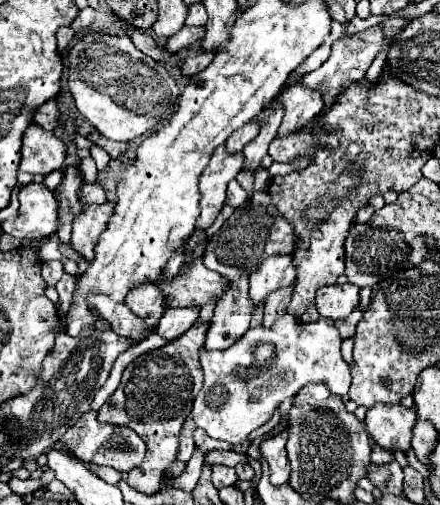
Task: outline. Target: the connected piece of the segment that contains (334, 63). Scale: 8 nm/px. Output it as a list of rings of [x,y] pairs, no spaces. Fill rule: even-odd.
[[[380,25],[370,27],[366,31],[360,31],[358,35],[352,35],[352,37],[342,37],[342,39],[334,41],[330,59],[326,63],[322,63],[320,69],[310,71],[310,73],[306,73],[302,77],[302,85],[308,87],[308,89],[314,89],[314,91],[320,91],[324,103],[326,105],[332,105],[332,101],[336,99],[336,95],[340,91],[344,91],[352,81],[362,79],[366,75],[368,67],[372,65],[374,57],[380,51],[388,51],[388,47],[392,47],[392,37],[386,37],[384,35],[384,29]]]

